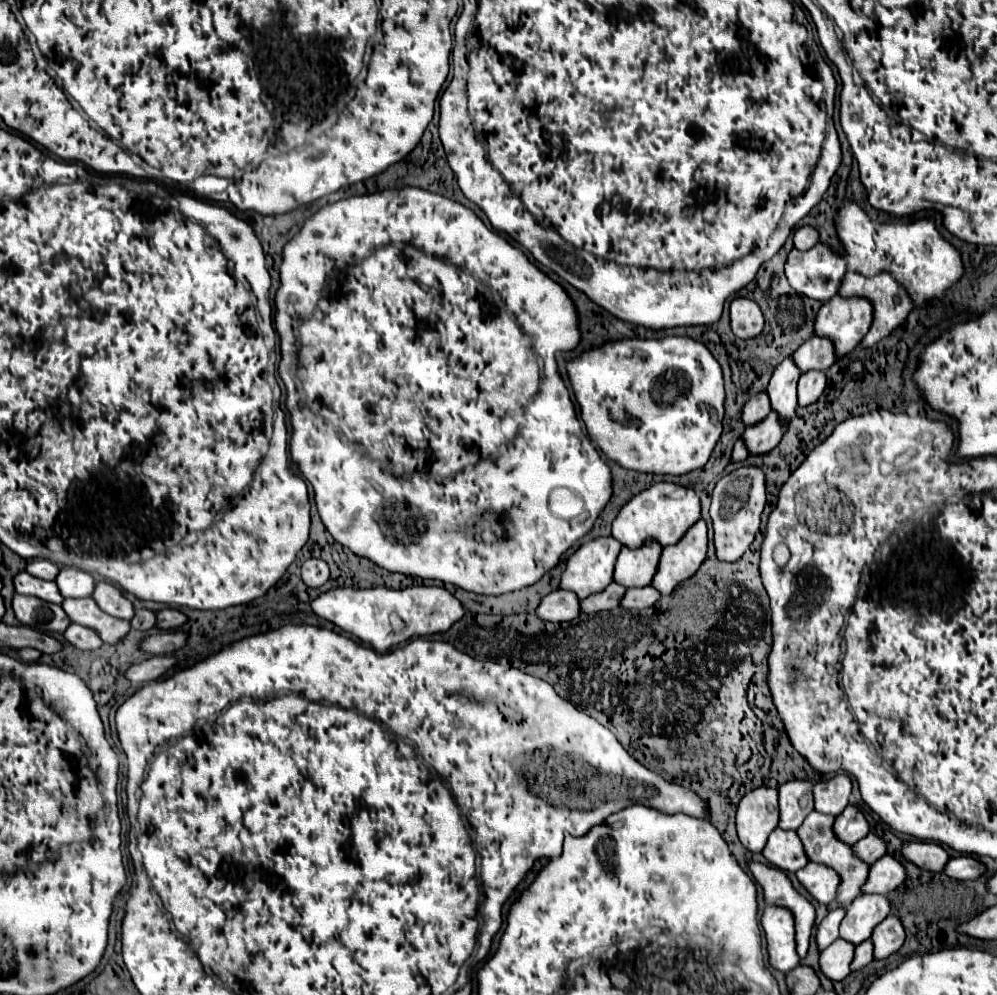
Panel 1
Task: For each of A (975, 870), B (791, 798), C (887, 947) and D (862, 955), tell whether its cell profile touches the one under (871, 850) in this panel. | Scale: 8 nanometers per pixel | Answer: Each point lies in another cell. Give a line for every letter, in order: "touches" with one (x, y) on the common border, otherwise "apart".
A: apart
B: apart
C: apart
D: apart

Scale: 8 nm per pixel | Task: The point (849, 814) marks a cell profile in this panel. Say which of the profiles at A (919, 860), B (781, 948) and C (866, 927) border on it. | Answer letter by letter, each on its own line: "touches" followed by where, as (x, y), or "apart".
A: apart
B: apart
C: apart

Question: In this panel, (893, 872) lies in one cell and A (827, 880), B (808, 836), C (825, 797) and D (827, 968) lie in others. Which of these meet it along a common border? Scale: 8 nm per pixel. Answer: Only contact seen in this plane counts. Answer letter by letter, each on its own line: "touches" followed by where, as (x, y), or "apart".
A: apart
B: touches (864, 880)
C: apart
D: apart

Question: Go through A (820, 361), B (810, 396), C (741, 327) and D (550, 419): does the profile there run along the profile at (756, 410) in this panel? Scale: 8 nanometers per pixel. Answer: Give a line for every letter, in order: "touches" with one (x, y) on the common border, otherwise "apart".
A: apart
B: apart
C: apart
D: apart

